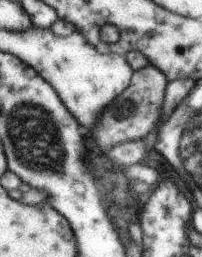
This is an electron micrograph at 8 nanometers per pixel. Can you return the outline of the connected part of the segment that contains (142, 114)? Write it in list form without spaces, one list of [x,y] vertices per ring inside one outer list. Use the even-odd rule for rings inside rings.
[[[151,63],[144,69],[135,71],[132,86],[103,112],[90,137],[96,137],[106,153],[121,144],[146,139],[161,125],[169,83],[168,77]]]

